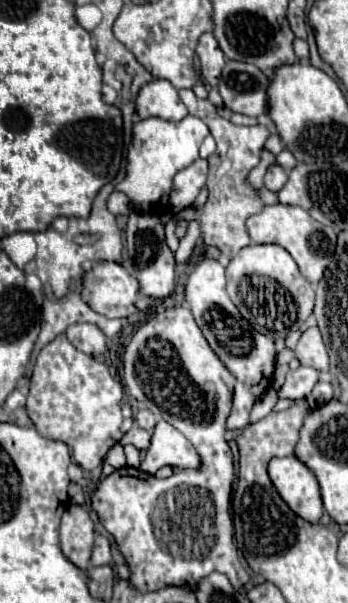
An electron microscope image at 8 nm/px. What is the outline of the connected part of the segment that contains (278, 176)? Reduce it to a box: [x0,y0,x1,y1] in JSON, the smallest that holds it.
[265,165,287,191]

